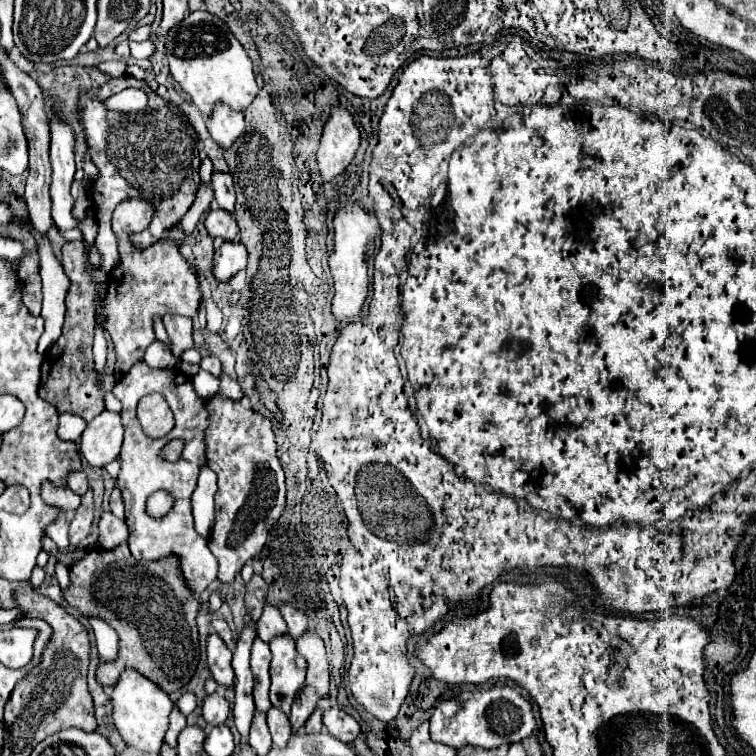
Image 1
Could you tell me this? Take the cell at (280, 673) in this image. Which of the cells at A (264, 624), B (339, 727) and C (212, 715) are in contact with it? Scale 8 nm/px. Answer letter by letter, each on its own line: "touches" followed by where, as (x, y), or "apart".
A: touches (277, 636)
B: apart
C: apart

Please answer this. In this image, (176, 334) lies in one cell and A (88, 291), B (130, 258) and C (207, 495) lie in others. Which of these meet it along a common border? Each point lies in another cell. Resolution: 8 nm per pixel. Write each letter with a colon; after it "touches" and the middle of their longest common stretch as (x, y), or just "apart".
A: apart
B: touches (179, 314)
C: apart

